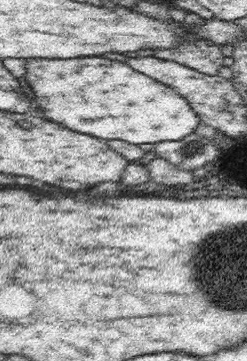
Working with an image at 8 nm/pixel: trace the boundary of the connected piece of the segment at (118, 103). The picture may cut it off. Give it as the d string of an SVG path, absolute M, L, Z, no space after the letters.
M100 56L72 60L29 58L25 76L46 120L96 138L118 138L132 144L182 140L200 123L192 106L178 92L132 70L124 62Z

